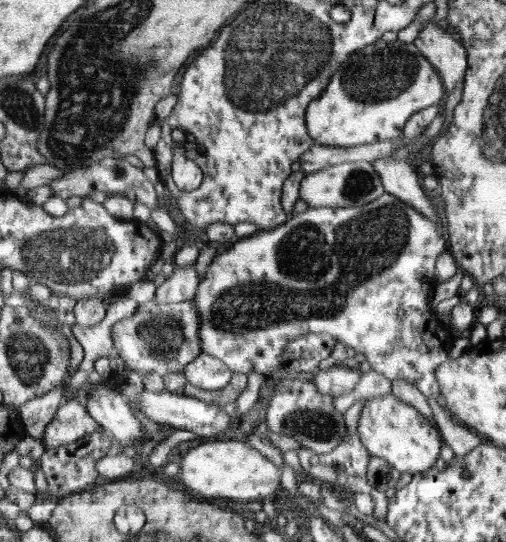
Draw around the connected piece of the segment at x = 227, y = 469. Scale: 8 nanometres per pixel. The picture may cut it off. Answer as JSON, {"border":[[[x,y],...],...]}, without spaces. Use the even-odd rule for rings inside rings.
{"border":[[[240,439],[206,442],[192,448],[179,458],[180,479],[202,499],[210,497],[226,497],[234,501],[245,501],[250,504],[254,500],[268,497],[280,485],[280,473],[272,461],[260,455],[260,449]]]}

